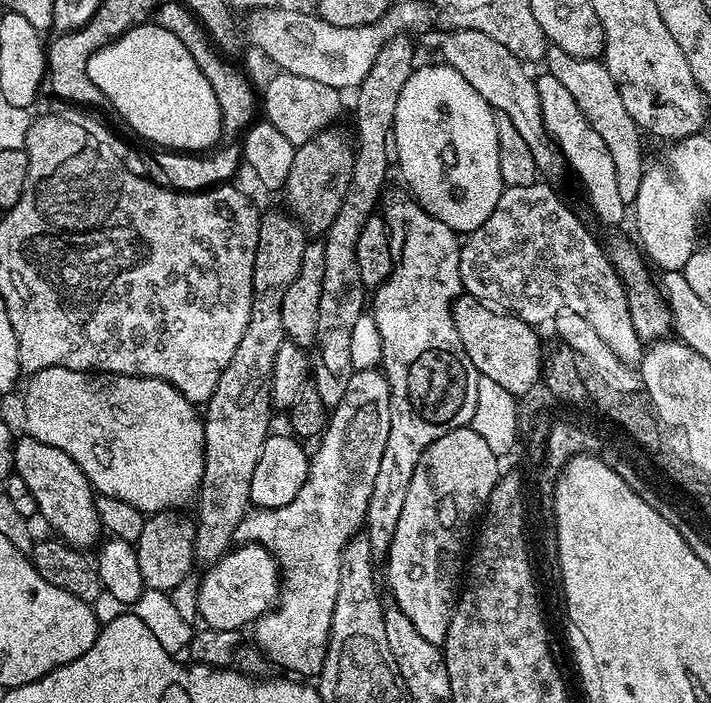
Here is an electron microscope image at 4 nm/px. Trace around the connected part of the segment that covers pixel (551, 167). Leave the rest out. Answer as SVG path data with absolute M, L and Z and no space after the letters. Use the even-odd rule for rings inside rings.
M453 28L443 31L425 31L422 44L439 52L441 61L458 70L458 74L462 74L462 78L466 78L466 82L470 82L470 86L474 86L474 90L478 90L482 98L486 98L493 110L509 116L514 128L530 146L530 153L534 156L539 175L556 182L556 179L566 172L564 156L552 135L546 130L546 122L542 118L542 102L538 98L538 86L533 73L528 73L529 65L510 54L510 50L502 46L502 42L494 42L490 34L482 34L482 30Z

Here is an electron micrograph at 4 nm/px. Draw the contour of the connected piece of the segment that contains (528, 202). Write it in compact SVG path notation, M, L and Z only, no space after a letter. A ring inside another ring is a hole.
M548 182L530 186L505 187L498 198L498 206L478 230L463 241L460 266L466 270L466 288L474 298L497 309L512 313L530 325L541 326L555 321L560 309L574 310L598 330L602 340L628 364L639 365L644 357L645 341L638 338L634 322L630 322L628 291L614 270L607 251L592 237L592 232L568 209L568 204Z

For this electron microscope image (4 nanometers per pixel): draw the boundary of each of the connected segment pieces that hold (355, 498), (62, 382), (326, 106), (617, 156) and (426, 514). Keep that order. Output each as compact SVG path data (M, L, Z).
M362 368L353 371L350 386L342 402L331 409L327 425L315 445L308 461L306 482L302 490L294 494L294 502L277 508L253 507L238 522L235 539L244 544L261 544L282 566L280 598L275 608L260 617L254 625L255 647L269 661L289 668L289 673L300 678L319 677L322 662L326 658L330 638L330 618L334 618L334 600L338 594L338 580L342 570L342 554L346 546L364 528L370 494L378 475L378 462L382 462L382 450L386 450L386 438L390 438L390 386L383 371Z
M50 366L41 372L31 373L27 377L28 389L24 392L24 429L27 435L33 436L38 442L46 442L46 446L58 446L86 474L93 489L101 496L118 498L138 511L151 514L168 509L180 510L183 504L191 505L197 499L198 489L202 482L202 470L204 469L204 421L197 405L188 401L183 394L170 382L162 378L150 378L149 376L127 376L126 374L114 374L113 372L79 372L62 366Z
M279 71L275 75L264 92L262 90L262 112L267 116L267 123L275 126L296 148L312 140L314 134L336 122L335 119L342 110L343 95L339 89L289 72Z
M549 47L546 53L547 75L558 78L570 94L574 94L574 102L578 102L578 110L586 114L586 122L598 130L602 142L606 142L606 150L610 150L610 158L614 158L614 170L618 174L618 194L626 206L635 205L638 198L638 186L642 186L642 178L646 171L644 164L644 144L640 127L630 118L626 105L622 103L622 94L618 94L616 80L610 78L610 70L599 59L574 58L574 54L566 54L566 50Z
M471 426L456 428L427 448L414 470L414 478L410 478L410 490L406 490L406 506L402 506L402 518L398 518L398 530L394 530L394 542L390 542L386 553L388 588L396 599L393 600L395 607L404 611L406 618L414 622L414 630L418 630L428 642L438 645L444 643L452 610L456 607L458 589L462 584L462 561L466 556L464 535L468 532L468 523L472 519L475 521L478 514L483 513L494 486L500 481L500 464L494 450L486 446L482 434L475 432Z

